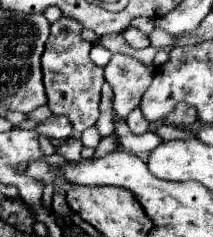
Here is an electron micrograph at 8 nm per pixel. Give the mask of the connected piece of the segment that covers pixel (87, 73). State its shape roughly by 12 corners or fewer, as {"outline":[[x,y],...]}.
{"outline":[[60,18],[50,28],[42,74],[52,114],[80,136],[98,120],[104,68]]}

